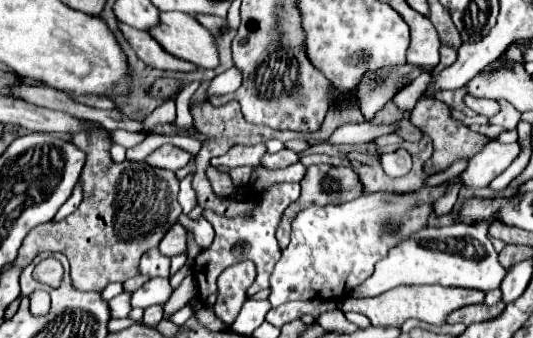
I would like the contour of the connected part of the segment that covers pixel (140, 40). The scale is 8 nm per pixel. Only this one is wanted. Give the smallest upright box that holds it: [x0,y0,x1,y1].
[119,23,197,73]

